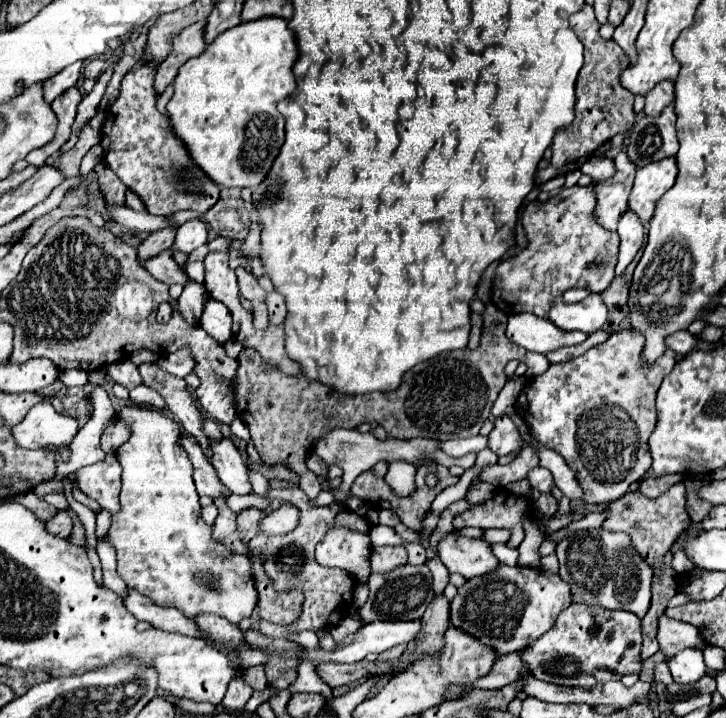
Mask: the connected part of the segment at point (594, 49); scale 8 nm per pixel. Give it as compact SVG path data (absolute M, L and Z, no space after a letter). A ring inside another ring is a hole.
M588 4L570 18L570 28L584 44L584 66L580 68L580 74L576 78L576 116L570 126L560 128L554 134L550 164L536 172L536 184L544 184L554 176L566 176L568 172L578 170L594 154L598 146L608 142L614 134L626 134L636 122L636 114L632 110L634 96L628 90L624 90L618 80L620 72L630 64L624 50L614 40L600 38L600 24L596 22L594 10Z

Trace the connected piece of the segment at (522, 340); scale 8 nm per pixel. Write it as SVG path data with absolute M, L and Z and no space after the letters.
M512 314L508 318L506 336L524 350L542 354L562 346L580 344L588 338L586 332L562 332L554 324L548 324L548 320L532 314Z

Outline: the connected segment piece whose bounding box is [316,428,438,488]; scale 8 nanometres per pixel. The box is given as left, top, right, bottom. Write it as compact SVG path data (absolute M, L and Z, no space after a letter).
M332 428L332 432L328 432L328 436L322 436L318 442L316 442L316 454L326 462L326 464L336 464L344 470L344 480L348 482L348 486L344 488L350 488L350 484L356 480L358 474L370 470L378 460L386 460L386 462L392 462L392 460L406 460L406 462L418 462L422 456L430 454L438 450L438 444L434 440L424 440L424 438L414 438L414 440L394 440L394 438L388 438L384 442L376 440L370 432L368 434L362 434L358 430L344 430L344 428Z

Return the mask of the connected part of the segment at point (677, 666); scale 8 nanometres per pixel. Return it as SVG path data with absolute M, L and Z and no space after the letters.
M686 648L684 652L678 652L676 656L668 658L668 668L672 672L672 678L678 684L690 684L700 680L706 672L702 650Z

